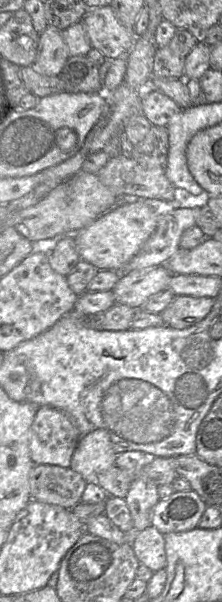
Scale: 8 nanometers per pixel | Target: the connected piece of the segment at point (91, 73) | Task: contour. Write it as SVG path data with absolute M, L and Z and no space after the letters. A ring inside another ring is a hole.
M86 55L70 56L58 75L65 83L65 92L103 92L99 67Z

